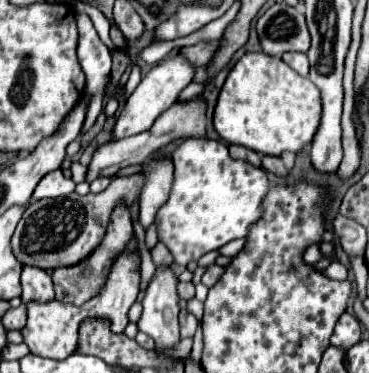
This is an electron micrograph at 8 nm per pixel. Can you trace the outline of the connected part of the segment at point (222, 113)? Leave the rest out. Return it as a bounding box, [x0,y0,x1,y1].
[213,52,321,156]

